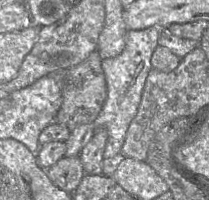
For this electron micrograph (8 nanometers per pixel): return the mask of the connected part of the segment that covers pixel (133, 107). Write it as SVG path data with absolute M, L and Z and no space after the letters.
M152 26L141 30L128 30L125 35L123 51L116 57L101 60L107 84L107 98L100 114L93 123L94 131L104 128L108 133L103 152L104 158L110 158L121 152L128 127L137 114L145 81L152 69L151 57L159 45L160 29Z

